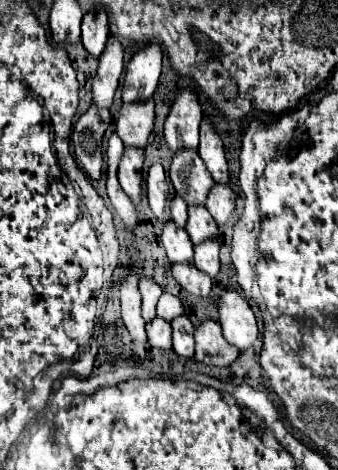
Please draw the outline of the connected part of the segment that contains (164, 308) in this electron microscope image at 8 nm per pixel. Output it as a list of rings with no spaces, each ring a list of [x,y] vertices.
[[[161,294],[159,304],[157,304],[157,316],[159,318],[171,322],[173,318],[183,316],[183,314],[185,314],[185,310],[183,310],[183,304],[181,304],[181,300],[177,296],[173,296],[173,294]]]

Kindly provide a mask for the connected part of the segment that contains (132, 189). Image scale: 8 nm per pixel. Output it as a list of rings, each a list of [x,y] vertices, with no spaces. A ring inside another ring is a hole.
[[[125,148],[119,164],[119,184],[135,206],[141,202],[141,166],[143,166],[143,150]]]

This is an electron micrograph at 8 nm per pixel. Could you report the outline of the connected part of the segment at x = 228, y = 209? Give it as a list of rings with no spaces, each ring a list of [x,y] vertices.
[[[215,184],[209,192],[209,198],[205,202],[207,212],[215,218],[215,222],[219,226],[225,226],[227,220],[231,218],[231,214],[235,212],[235,194],[231,192],[229,186],[221,186]]]

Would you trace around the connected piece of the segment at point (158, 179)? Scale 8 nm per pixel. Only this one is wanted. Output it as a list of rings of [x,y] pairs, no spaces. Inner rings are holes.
[[[153,164],[147,176],[147,198],[157,218],[165,216],[165,204],[169,198],[169,182],[161,164]]]

